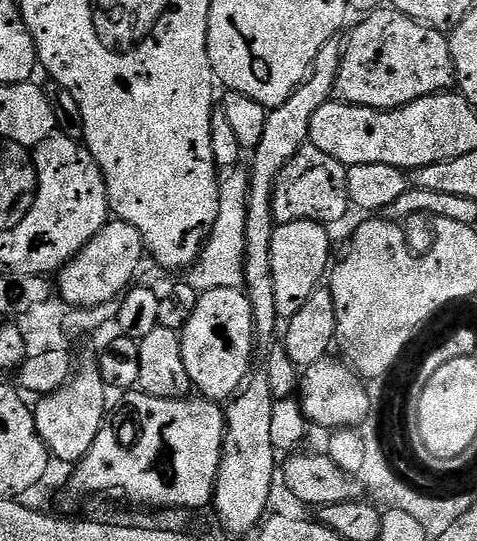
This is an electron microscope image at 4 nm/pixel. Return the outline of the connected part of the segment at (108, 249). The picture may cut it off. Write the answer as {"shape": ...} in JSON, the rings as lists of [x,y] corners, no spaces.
{"shape":[[[118,219],[108,220],[84,249],[57,274],[57,293],[63,296],[63,301],[71,309],[92,309],[115,301],[127,292],[139,264],[145,258],[145,246],[141,231],[129,223]]]}

